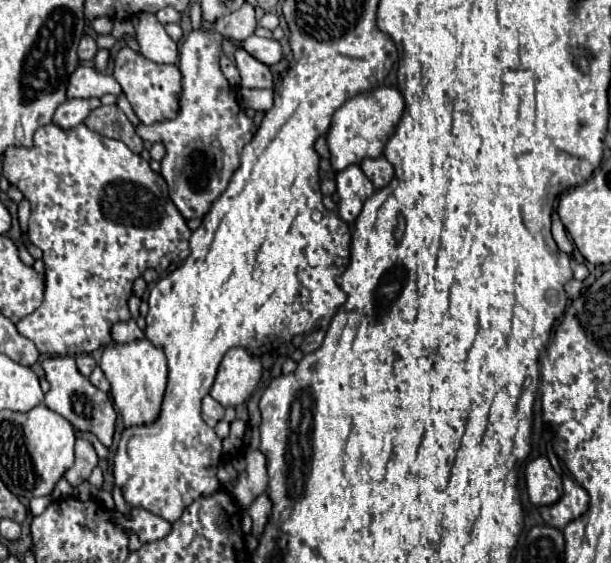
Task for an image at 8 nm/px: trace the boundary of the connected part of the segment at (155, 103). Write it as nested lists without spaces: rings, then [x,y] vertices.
[[[123,47],[113,61],[113,77],[119,81],[125,97],[129,99],[141,123],[151,125],[157,121],[169,121],[177,117],[181,95],[181,73],[177,65],[159,65],[145,59],[141,53]]]

